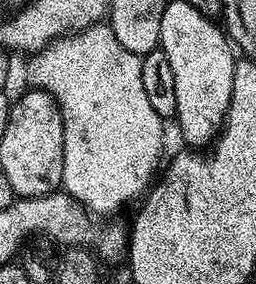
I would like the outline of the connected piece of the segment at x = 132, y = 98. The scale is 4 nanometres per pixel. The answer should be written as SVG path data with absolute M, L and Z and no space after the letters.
M96 24L63 38L54 38L45 49L30 55L26 62L27 78L31 81L28 83L36 90L49 92L63 117L65 164L62 189L66 194L80 203L91 216L115 214L122 208L123 202L131 202L135 197L138 199L156 177L155 165L163 150L165 126L164 119L153 112L149 99L145 97L145 88L141 88L142 57L121 48L110 25Z

